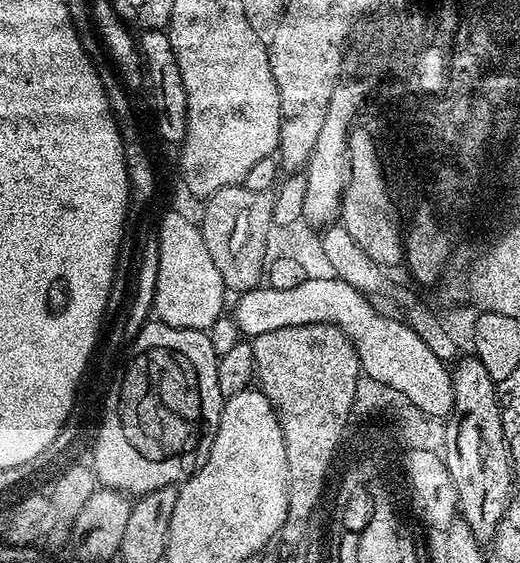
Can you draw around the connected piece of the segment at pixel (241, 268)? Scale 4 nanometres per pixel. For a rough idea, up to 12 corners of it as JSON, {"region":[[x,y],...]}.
{"region":[[222,188],[198,218],[229,291],[261,281],[272,190]]}

